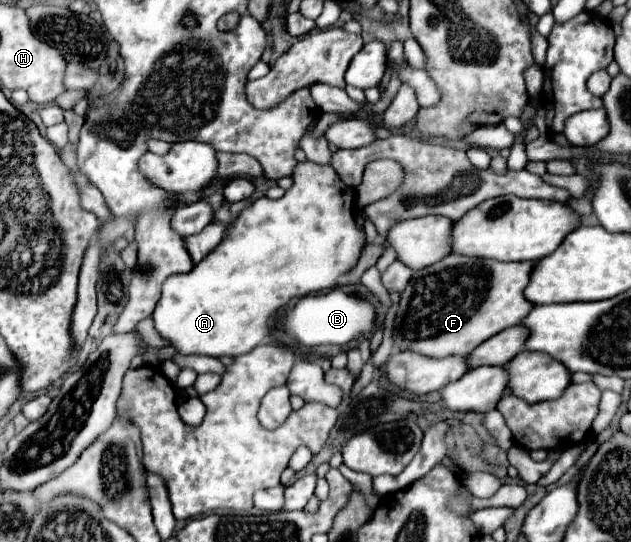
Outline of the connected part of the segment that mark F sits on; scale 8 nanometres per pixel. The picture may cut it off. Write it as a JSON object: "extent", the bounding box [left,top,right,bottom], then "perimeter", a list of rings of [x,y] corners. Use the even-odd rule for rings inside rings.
{"extent":[394,255,534,357],"perimeter":[[[448,255],[442,261],[420,269],[402,291],[400,313],[394,323],[398,351],[414,349],[426,357],[448,357],[472,353],[492,335],[518,325],[532,311],[524,289],[530,283],[534,261],[496,261],[464,255]]]}

